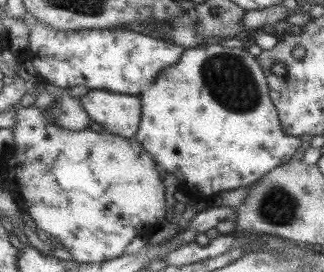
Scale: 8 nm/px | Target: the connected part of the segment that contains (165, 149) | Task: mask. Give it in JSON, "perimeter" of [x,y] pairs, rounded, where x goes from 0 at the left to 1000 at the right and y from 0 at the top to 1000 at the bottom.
{"perimeter":[[[642,162],[565,180],[549,228],[500,250],[454,324],[426,346],[432,449],[410,504],[475,599],[506,618],[525,662],[620,750],[698,699],[769,684],[815,636],[886,603],[926,537],[926,504],[870,485],[852,401],[827,353],[815,268],[787,206],[756,176]]]}

